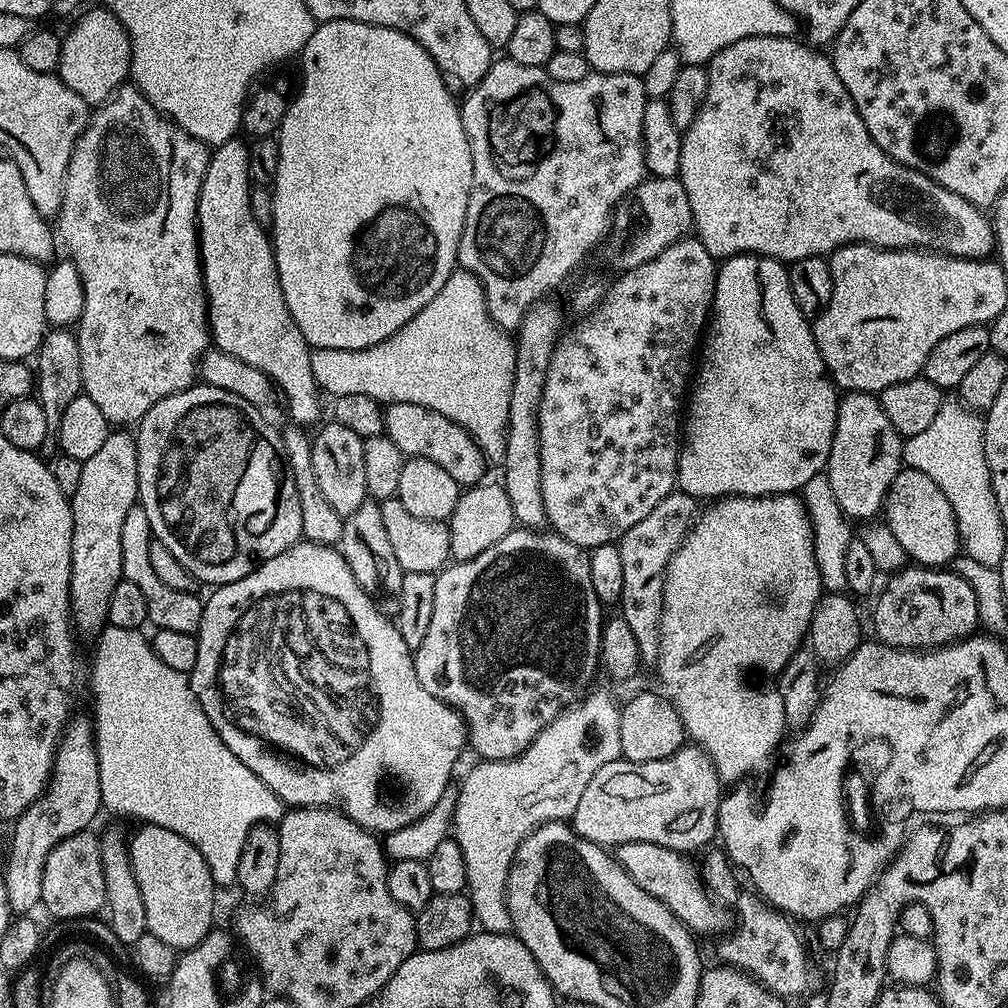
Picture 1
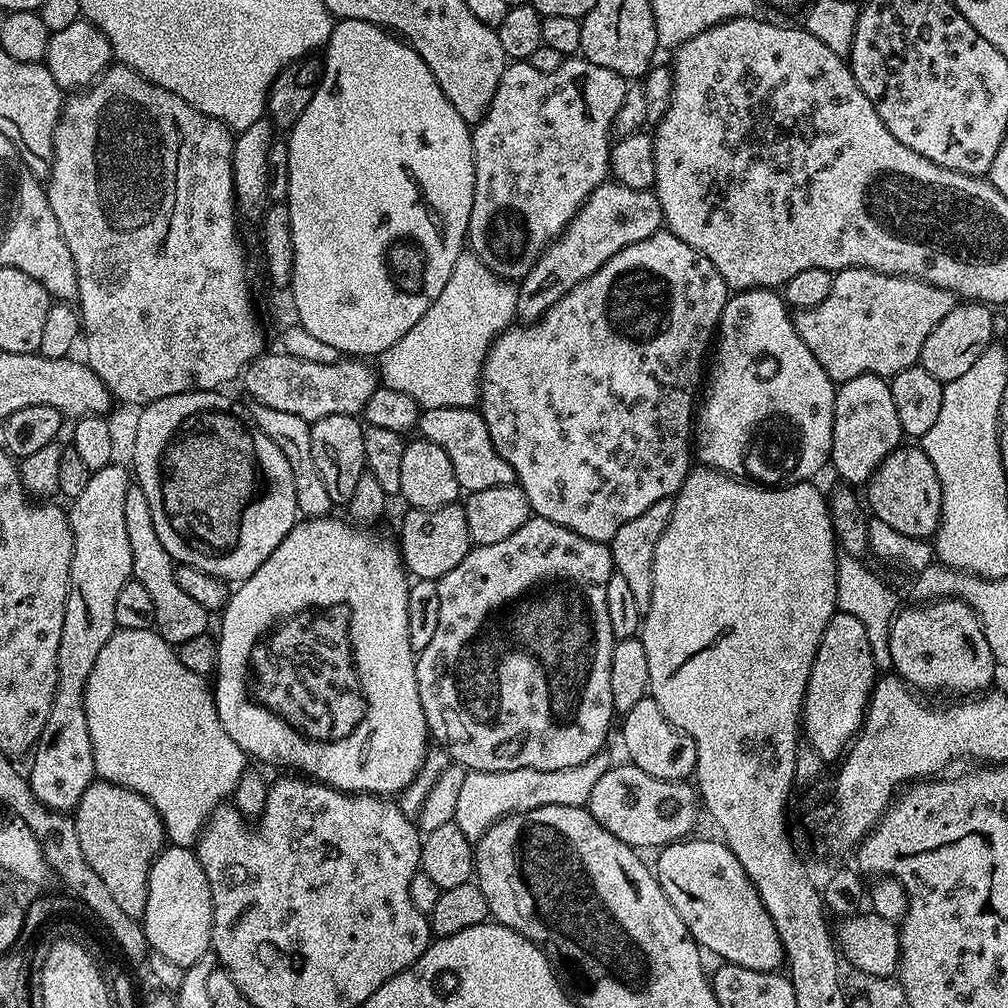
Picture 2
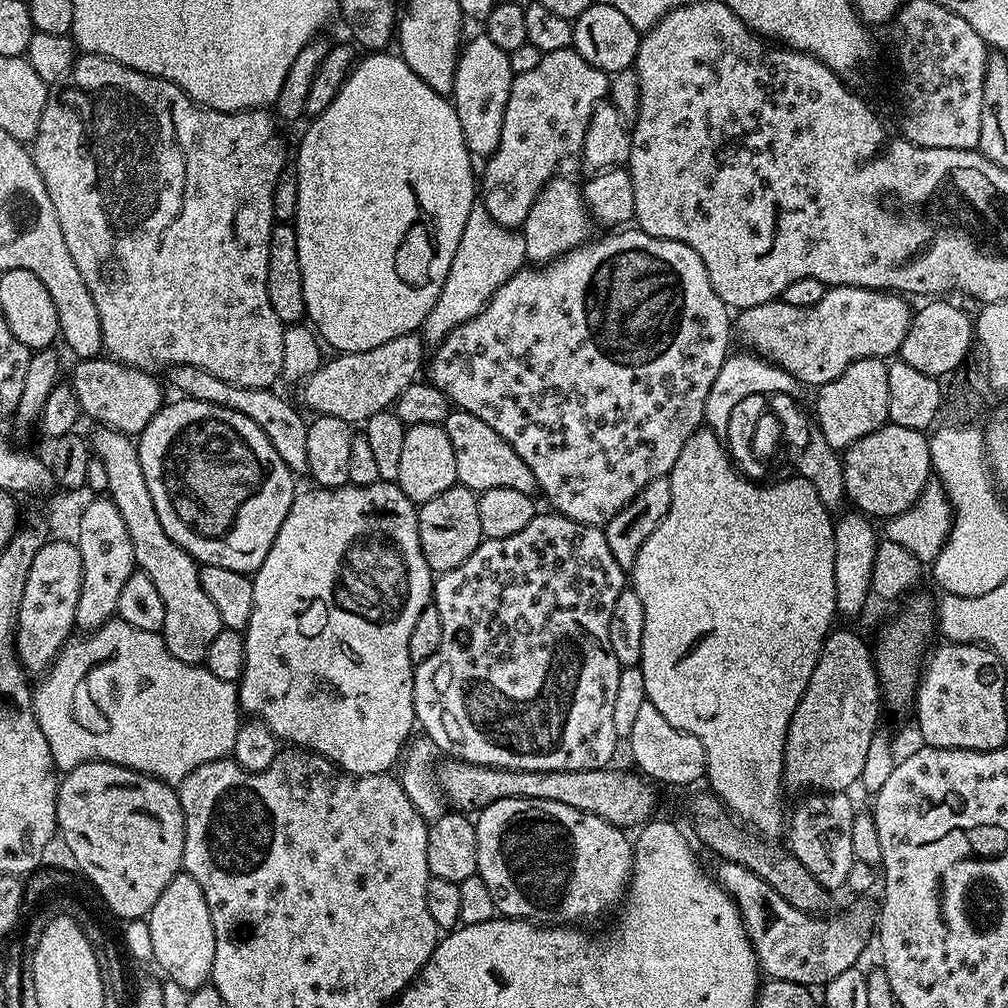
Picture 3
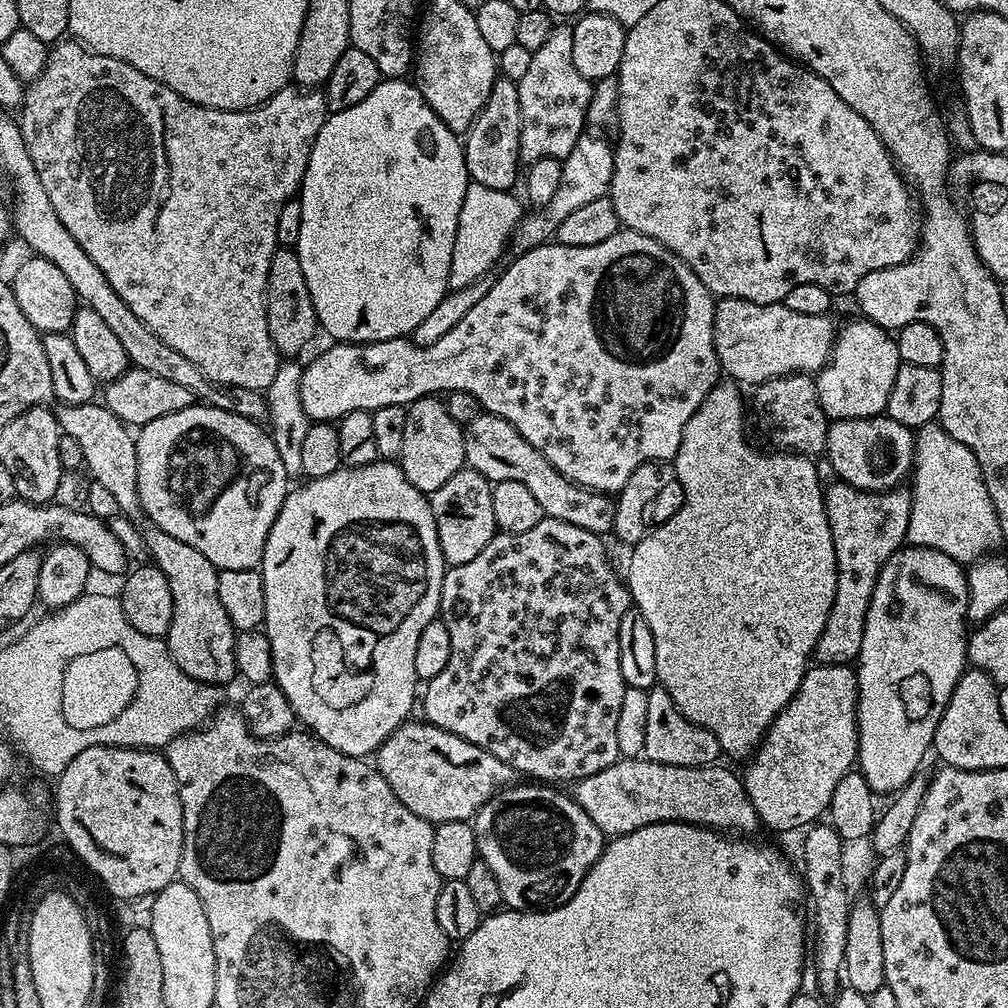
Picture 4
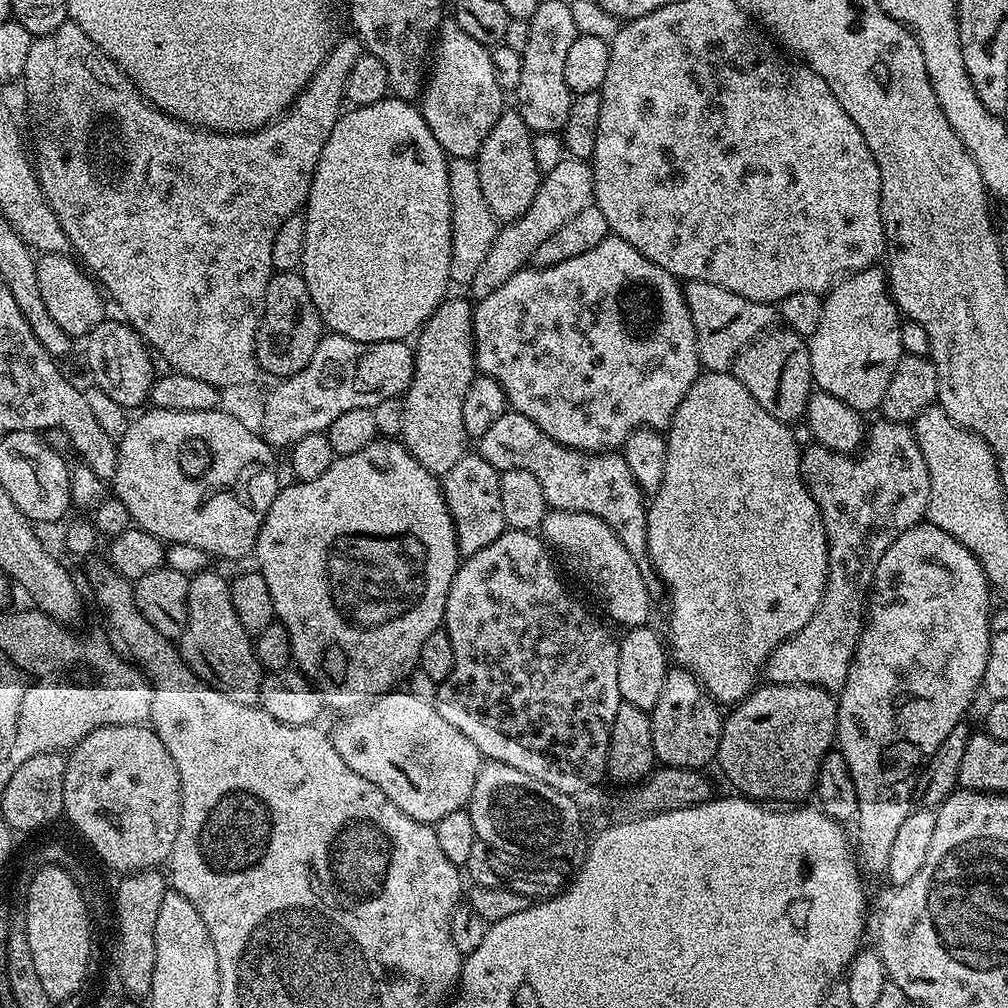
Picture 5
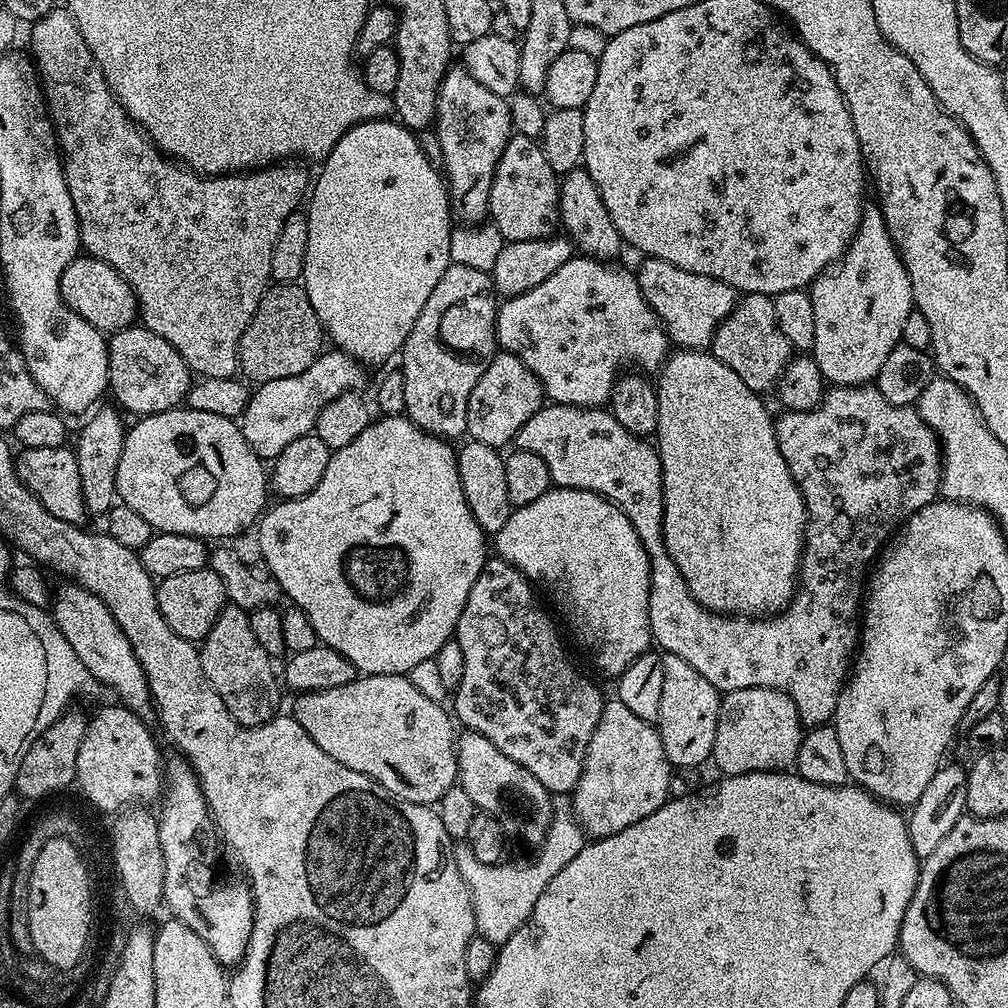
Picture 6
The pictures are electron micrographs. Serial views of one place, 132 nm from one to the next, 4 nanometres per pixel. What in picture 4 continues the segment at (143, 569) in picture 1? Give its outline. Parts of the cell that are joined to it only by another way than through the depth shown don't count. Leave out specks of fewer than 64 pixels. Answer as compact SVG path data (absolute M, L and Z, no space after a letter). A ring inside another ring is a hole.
M103 403L66 404L59 409L60 431L72 436L78 446L82 446L82 458L86 472L98 486L105 488L118 502L121 513L126 517L140 516L142 509L138 498L138 454L136 436L129 425L124 424ZM149 527L149 532L144 536L144 544L148 547L151 563L166 574L166 582L170 582L170 594L174 598L174 618L170 622L170 630L166 637L168 652L172 656L172 661L177 664L181 672L187 674L192 680L197 680L199 684L215 684L225 686L233 679L237 679L236 659L234 650L236 649L237 631L233 628L230 618L226 618L226 609L222 607L222 602L218 598L218 569L212 565L210 558L203 554L198 554L194 546L186 546L186 542L178 542L178 538L170 538L160 528Z

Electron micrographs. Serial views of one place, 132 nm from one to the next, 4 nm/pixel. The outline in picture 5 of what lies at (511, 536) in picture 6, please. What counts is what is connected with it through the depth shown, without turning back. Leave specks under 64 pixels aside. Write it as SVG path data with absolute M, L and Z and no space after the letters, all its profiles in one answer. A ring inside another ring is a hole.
M552 510L544 518L542 535L545 544L555 549L561 561L564 559L578 575L588 579L593 594L608 611L607 619L613 625L621 624L621 629L627 630L643 628L649 623L648 615L651 614L653 605L648 599L646 582L634 563L634 558L630 558L630 550L622 546L618 534L614 534L614 530L610 530L610 526L602 522L602 518L574 510Z

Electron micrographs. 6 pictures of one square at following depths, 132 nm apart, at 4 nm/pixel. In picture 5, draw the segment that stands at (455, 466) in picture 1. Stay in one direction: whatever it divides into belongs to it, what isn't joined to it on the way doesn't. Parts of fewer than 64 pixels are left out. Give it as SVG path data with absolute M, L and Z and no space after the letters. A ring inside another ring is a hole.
M505 410L501 416L494 418L494 422L490 422L490 430L479 436L478 444L480 456L500 473L527 470L529 474L534 474L542 486L542 494L546 494L549 509L558 512L574 510L602 518L602 522L606 522L606 526L618 534L622 546L630 550L630 558L634 558L646 582L649 601L656 602L659 596L661 599L665 595L666 589L652 565L650 546L646 542L649 510L646 494L638 486L623 454L616 450L583 452L567 448L534 426L526 414L511 410Z

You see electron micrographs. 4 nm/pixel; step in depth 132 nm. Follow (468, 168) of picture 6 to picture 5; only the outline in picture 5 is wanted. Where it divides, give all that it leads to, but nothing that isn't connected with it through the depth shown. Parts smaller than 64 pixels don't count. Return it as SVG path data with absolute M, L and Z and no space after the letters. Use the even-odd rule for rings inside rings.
M446 18L436 31L430 66L420 96L423 118L449 157L473 159L506 106L506 96L497 82L491 51L487 45L475 42L454 18Z

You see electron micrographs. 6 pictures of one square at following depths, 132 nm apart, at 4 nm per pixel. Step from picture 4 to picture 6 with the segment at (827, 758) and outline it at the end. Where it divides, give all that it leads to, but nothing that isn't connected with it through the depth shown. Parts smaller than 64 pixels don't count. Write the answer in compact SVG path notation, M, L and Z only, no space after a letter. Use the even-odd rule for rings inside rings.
M743 688L723 693L718 710L718 734L714 734L714 750L711 763L721 768L724 776L737 776L751 772L778 772L795 765L798 746L805 729L794 702L784 692L773 688Z

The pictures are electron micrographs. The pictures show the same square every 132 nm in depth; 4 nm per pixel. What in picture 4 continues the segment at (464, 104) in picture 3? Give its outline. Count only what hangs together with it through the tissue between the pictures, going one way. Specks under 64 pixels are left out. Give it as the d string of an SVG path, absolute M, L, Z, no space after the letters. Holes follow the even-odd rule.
M497 78L480 113L463 133L462 143L466 170L471 183L490 186L490 190L509 191L522 172L520 158L520 130L522 106L518 106L518 86L515 80Z

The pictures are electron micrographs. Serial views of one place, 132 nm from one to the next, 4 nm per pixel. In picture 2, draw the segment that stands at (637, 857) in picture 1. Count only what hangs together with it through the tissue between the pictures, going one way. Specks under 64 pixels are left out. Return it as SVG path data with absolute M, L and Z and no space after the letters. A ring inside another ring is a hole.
M685 838L673 844L665 844L655 853L654 871L656 881L662 886L666 898L670 898L670 906L678 910L678 918L688 927L688 935L700 945L705 953L713 952L721 956L721 961L738 966L746 966L746 970L762 970L775 972L785 963L784 946L780 934L758 890L750 882L746 870L742 870L742 862L734 858L723 839L692 840Z

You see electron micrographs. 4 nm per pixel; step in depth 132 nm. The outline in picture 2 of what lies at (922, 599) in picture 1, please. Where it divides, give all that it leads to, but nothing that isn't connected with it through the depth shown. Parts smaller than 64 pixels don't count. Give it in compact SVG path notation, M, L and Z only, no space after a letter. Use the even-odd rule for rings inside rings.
M951 598L911 606L901 607L890 626L890 658L895 675L921 693L949 688L960 692L956 694L980 694L991 689L998 665L972 607L964 600Z

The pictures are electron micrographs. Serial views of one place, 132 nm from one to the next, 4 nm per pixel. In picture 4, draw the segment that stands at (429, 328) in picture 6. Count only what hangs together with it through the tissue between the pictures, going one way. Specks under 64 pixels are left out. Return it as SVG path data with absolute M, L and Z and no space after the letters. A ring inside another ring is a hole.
M439 395L424 396L407 405L406 431L402 441L402 454L398 457L400 469L406 474L410 486L431 494L443 486L459 468L465 467L464 429L450 418L447 403Z

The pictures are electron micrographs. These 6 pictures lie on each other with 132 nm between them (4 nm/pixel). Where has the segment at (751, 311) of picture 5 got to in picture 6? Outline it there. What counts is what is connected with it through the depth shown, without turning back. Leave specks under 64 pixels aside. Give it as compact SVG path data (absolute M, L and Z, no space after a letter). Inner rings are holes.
M651 258L638 268L636 281L648 305L656 311L656 317L664 324L669 341L684 350L704 350L709 347L716 329L736 311L738 293L726 282L706 278L706 274L694 274L682 270L665 260Z

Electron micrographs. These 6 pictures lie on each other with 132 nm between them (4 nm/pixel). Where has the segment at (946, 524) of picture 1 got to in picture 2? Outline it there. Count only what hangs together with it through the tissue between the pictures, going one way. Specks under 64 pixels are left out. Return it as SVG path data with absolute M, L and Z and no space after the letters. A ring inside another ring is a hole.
M901 446L893 450L876 467L876 473L866 485L866 491L867 507L871 515L873 512L880 519L877 521L883 527L898 530L898 534L906 534L919 540L935 537L936 530L940 527L942 486L938 482L938 474L934 474L934 462L926 458L923 448Z

